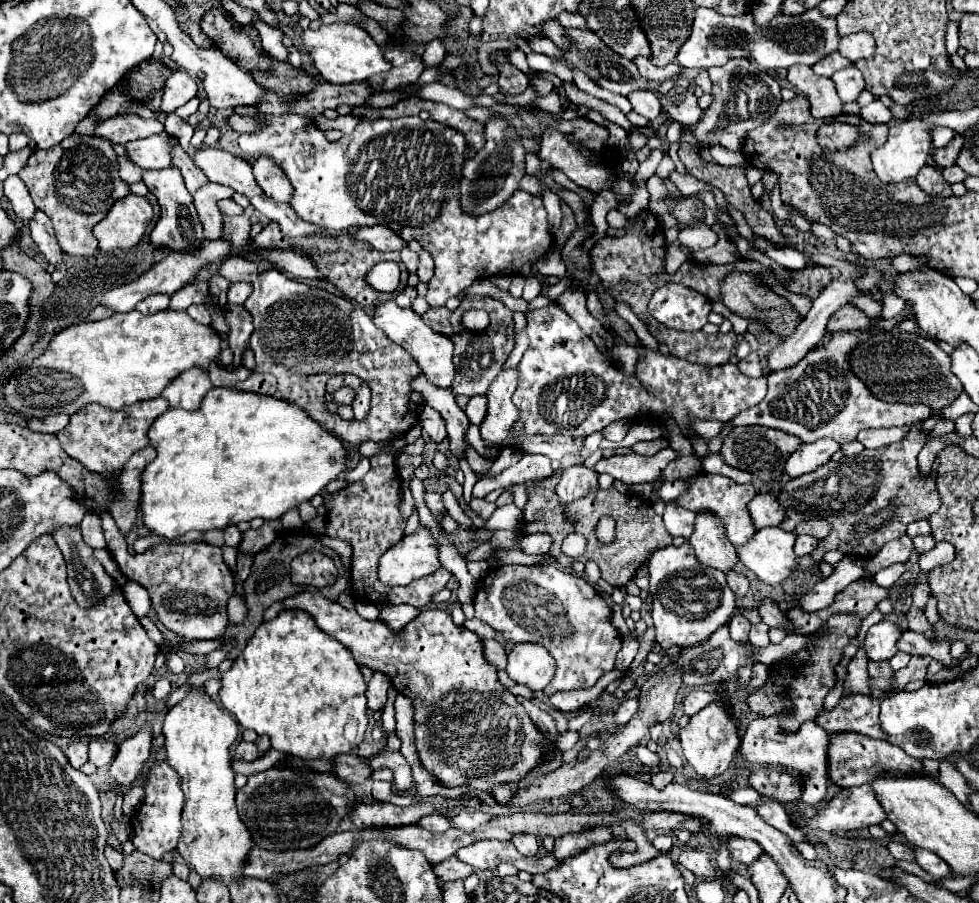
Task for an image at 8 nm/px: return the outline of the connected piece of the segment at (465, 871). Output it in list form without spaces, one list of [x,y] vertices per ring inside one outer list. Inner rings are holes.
[[[452,856],[450,860],[444,860],[442,864],[436,864],[434,872],[442,882],[456,882],[456,880],[466,880],[468,876],[472,876],[474,868],[470,868],[468,864],[462,864],[460,860],[456,860]]]

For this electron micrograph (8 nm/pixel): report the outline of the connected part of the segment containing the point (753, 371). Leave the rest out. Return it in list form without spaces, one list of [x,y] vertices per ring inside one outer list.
[[[750,354],[748,358],[740,360],[740,372],[750,376],[750,378],[760,378],[762,376],[762,364],[756,354]]]

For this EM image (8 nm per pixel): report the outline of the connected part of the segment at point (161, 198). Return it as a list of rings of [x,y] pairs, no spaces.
[[[168,166],[168,168],[162,168],[162,170],[144,170],[142,180],[148,186],[148,190],[158,198],[158,204],[160,204],[160,220],[150,234],[152,246],[154,248],[168,246],[170,250],[196,248],[204,240],[202,224],[196,218],[196,208],[192,204],[192,194],[186,190],[180,170],[176,166]]]

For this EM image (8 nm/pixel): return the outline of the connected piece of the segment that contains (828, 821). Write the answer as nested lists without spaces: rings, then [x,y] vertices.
[[[868,784],[840,790],[824,808],[816,812],[806,824],[816,830],[862,830],[886,820],[886,812],[880,808],[872,788]]]

